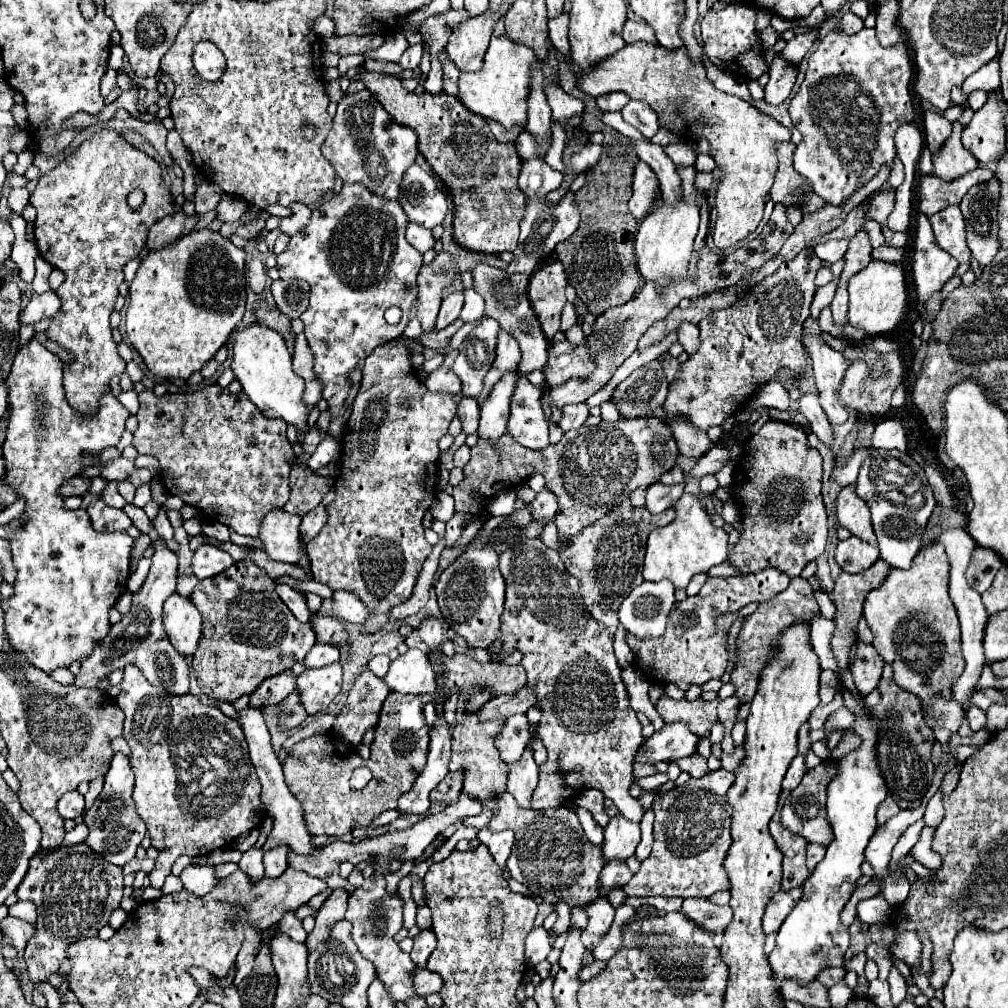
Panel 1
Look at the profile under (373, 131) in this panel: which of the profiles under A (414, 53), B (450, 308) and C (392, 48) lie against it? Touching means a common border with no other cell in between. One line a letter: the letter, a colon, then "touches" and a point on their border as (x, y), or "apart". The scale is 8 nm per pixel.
A: apart
B: apart
C: apart

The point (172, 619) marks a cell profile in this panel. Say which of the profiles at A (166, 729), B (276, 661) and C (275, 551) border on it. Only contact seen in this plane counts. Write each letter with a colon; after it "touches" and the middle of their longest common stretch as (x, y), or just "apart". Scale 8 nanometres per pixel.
A: apart
B: touches (201, 623)
C: apart

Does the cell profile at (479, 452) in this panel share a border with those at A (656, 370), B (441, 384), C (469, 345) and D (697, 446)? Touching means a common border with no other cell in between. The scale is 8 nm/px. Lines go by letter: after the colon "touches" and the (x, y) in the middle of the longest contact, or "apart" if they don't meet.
A: touches (635, 418)
B: apart
C: apart
D: touches (673, 436)

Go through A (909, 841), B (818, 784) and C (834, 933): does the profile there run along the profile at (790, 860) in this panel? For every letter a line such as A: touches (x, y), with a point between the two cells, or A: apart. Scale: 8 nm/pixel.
A: apart
B: touches (793, 831)
C: touches (806, 878)

